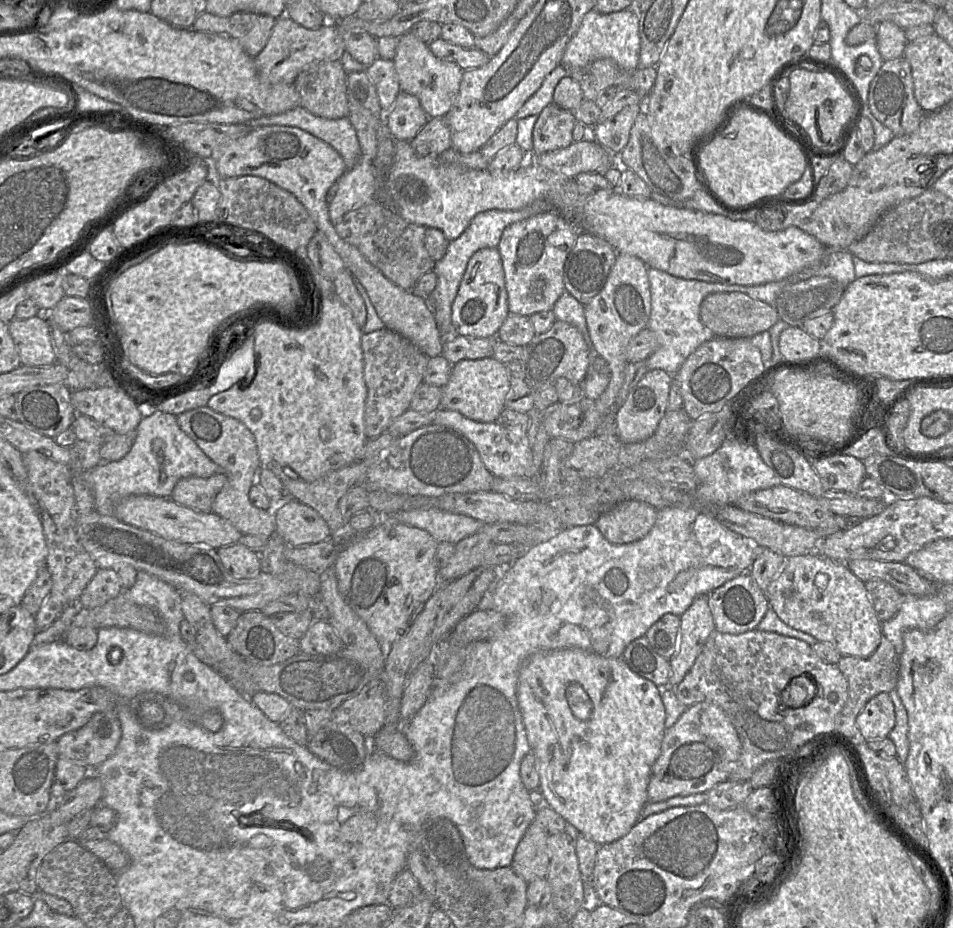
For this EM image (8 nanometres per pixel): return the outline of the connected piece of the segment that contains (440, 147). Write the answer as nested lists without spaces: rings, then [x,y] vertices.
[[[445,117],[430,118],[410,144],[420,156],[439,155],[450,149],[451,130]]]

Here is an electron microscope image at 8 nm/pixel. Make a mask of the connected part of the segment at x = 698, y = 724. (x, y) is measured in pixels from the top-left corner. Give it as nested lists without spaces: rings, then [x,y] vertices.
[[[700,702],[688,707],[678,721],[665,731],[661,752],[653,765],[648,784],[648,802],[705,793],[717,784],[728,781],[740,750],[737,732],[718,705]]]

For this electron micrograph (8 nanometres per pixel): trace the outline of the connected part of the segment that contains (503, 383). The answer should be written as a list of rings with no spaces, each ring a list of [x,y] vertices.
[[[493,357],[464,359],[453,364],[449,381],[441,388],[440,408],[458,411],[478,422],[496,422],[505,408],[510,374],[507,365]]]

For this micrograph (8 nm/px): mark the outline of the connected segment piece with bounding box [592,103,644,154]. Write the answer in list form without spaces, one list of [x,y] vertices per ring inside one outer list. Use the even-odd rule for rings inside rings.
[[[643,103],[630,105],[606,121],[598,122],[592,126],[594,140],[609,152],[620,154],[627,145],[631,128],[642,110],[644,110]]]

